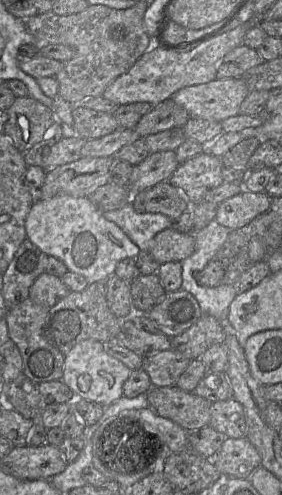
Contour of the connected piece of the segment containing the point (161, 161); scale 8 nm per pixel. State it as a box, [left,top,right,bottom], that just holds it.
[129,150,180,193]

